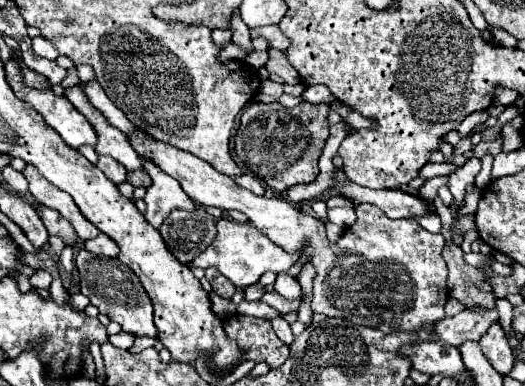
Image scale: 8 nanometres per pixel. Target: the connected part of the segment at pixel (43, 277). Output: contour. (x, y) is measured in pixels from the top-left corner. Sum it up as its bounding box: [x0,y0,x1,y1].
[30,270,52,289]

